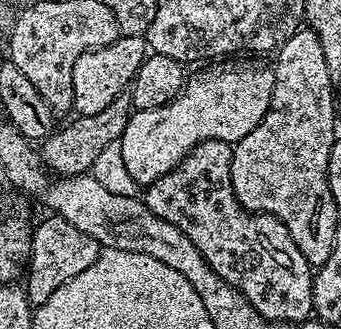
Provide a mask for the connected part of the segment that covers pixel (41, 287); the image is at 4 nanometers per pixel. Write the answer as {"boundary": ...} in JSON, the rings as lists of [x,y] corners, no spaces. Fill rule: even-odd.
{"boundary":[[[46,215],[39,225],[33,226],[30,235],[30,263],[24,274],[26,298],[31,306],[37,307],[48,303],[51,297],[68,279],[80,275],[80,271],[88,271],[96,261],[100,246],[92,235],[84,235],[84,231],[72,227],[68,219],[57,215]]]}

